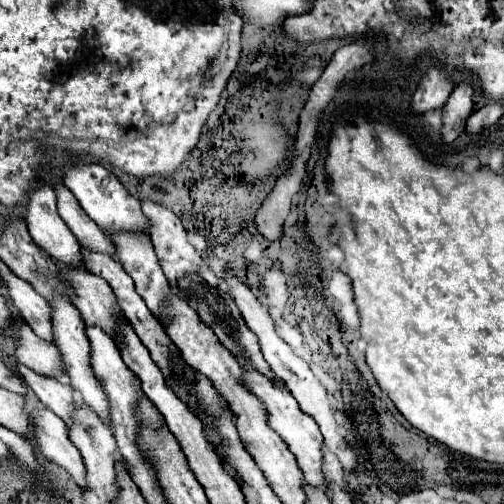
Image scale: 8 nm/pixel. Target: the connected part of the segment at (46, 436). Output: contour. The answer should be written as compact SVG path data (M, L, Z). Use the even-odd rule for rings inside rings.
M41 409L35 411L35 443L37 449L41 451L41 455L57 465L61 465L63 469L67 469L73 479L83 487L85 485L85 465L81 461L81 453L77 451L77 447L69 441L67 435L67 425L63 423L61 417L57 417L53 411L49 409Z

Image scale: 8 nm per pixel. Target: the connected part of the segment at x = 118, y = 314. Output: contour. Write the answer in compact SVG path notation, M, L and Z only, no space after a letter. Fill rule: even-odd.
M61 267L61 275L69 279L69 287L73 287L73 299L69 299L81 313L87 325L99 325L111 337L121 325L123 311L115 301L115 295L109 283L89 271L65 271Z

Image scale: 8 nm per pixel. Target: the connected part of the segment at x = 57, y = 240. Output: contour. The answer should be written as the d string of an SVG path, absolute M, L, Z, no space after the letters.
M39 183L39 187L29 195L29 201L27 201L27 207L25 207L25 223L27 223L29 235L33 237L33 241L41 249L45 249L45 253L51 255L57 265L81 265L83 267L83 259L81 259L81 253L79 253L79 241L69 231L65 221L59 217L57 205L55 205L55 193L53 193L51 185Z

